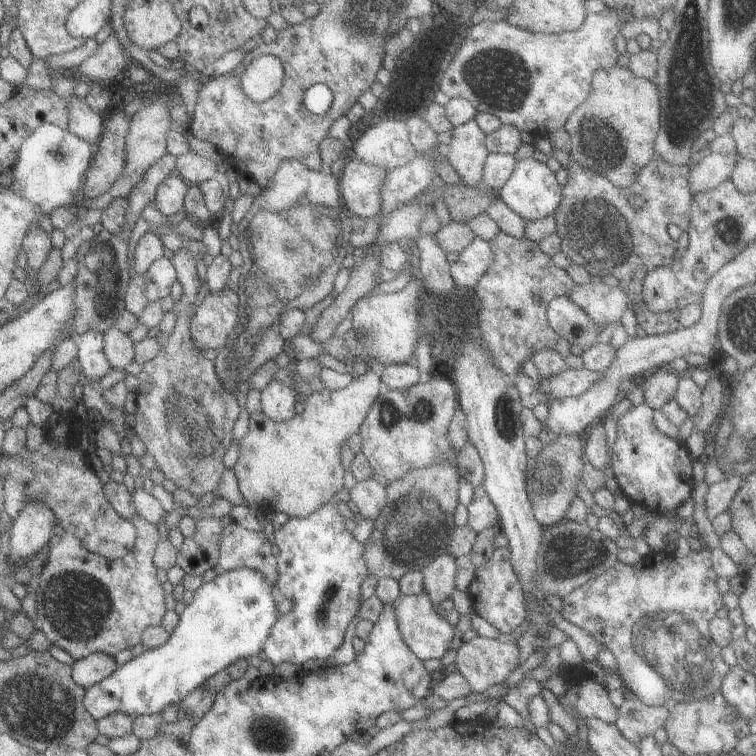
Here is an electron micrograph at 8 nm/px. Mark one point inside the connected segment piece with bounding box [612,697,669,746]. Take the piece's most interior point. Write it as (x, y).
(635, 720)

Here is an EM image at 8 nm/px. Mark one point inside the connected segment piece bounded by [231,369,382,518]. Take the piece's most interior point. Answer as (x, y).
(293, 467)

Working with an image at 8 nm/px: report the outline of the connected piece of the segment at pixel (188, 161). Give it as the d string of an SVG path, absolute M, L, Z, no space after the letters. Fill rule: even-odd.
M190 150L176 157L174 174L183 179L187 185L198 185L213 178L215 163L207 158L201 158Z

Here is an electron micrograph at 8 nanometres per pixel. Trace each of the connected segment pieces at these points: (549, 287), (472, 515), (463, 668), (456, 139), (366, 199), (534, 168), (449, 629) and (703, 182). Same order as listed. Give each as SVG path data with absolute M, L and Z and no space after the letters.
M499 231L495 237L488 240L488 243L491 248L491 262L469 294L474 299L474 309L479 320L481 346L489 352L493 364L497 364L497 370L501 370L505 376L514 377L521 364L534 352L544 348L555 350L559 337L547 324L545 306L552 298L567 296L576 284L569 278L565 269L551 264L550 257L539 250L536 242L525 237L515 238Z
M479 484L473 489L471 501L466 505L467 520L465 526L475 534L497 525L499 515L489 502L483 487Z
M477 634L462 642L461 646L456 650L454 660L455 671L459 673L463 680L469 684L471 693L483 692L493 684L502 684L519 662L519 650L513 637L499 637L491 639Z
M473 119L451 130L451 140L446 144L447 162L457 173L460 183L475 189L481 181L483 163L488 155L485 148L485 136Z
M348 159L338 179L341 208L350 216L373 217L379 214L381 186L386 168Z
M532 157L515 161L515 168L499 189L498 199L517 216L526 220L539 220L549 216L561 202L560 185L555 181L555 173L543 162Z
M424 592L417 596L400 594L391 602L391 608L401 640L419 660L440 659L443 656L455 634L455 629L447 623L444 613L434 608Z
M703 152L697 163L689 167L686 175L689 192L699 194L727 181L735 162L733 155Z

